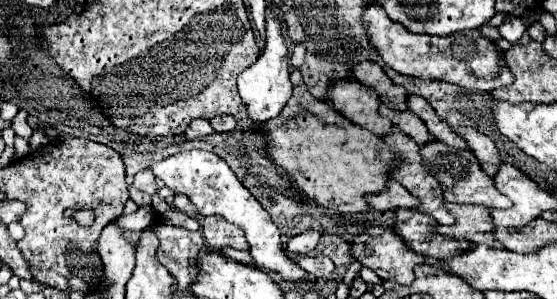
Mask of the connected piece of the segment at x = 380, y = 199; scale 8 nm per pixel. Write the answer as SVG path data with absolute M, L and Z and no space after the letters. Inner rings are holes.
M396 180L388 182L388 188L380 194L370 194L366 196L370 206L378 212L386 212L386 210L396 210L396 208L414 208L418 204L418 200Z

